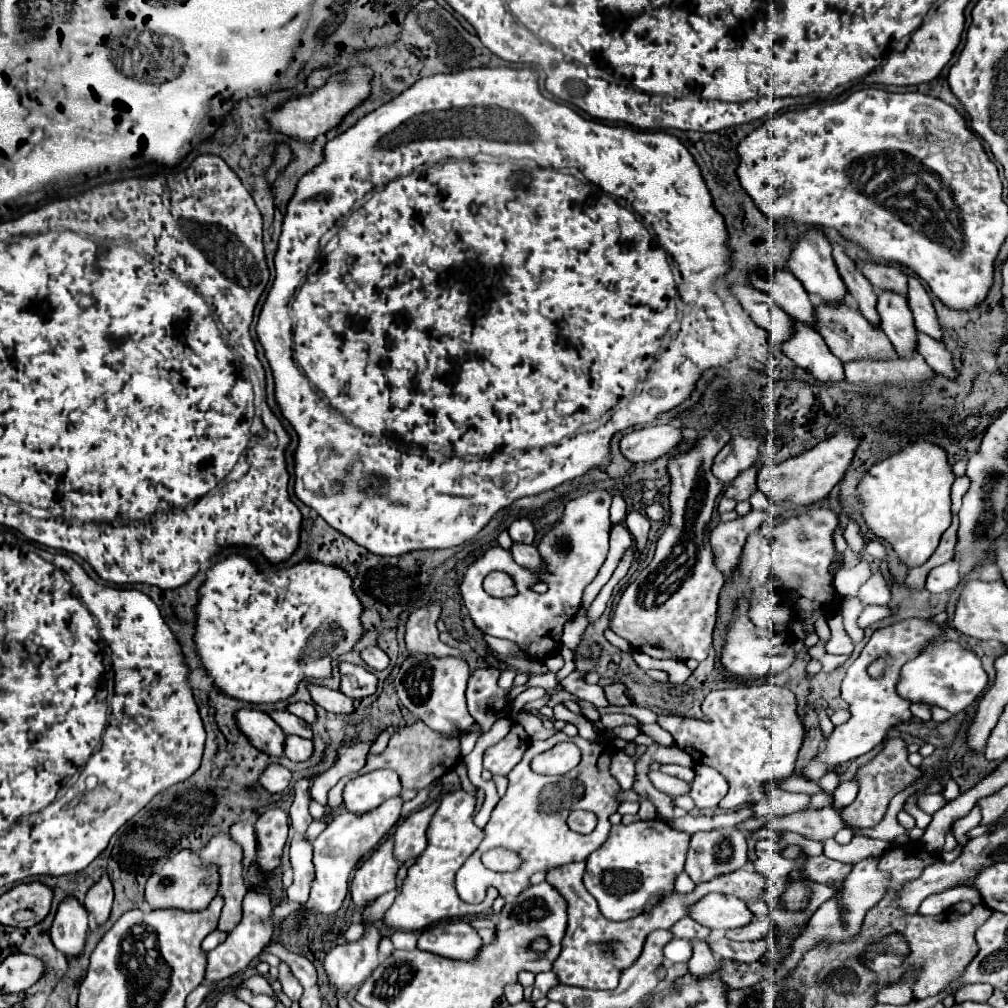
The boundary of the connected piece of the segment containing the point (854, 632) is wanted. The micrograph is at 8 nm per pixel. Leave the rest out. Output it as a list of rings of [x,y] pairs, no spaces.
[[[852,598],[852,600],[844,602],[844,610],[842,610],[842,614],[844,614],[844,628],[854,638],[854,642],[860,642],[864,638],[864,632],[862,632],[862,628],[856,622],[858,616],[860,616],[860,610],[862,610],[862,604],[860,604],[858,598]]]

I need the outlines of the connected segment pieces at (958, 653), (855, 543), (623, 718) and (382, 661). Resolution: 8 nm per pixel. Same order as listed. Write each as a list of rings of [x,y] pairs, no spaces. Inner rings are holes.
[[[936,640],[918,658],[910,660],[902,668],[902,678],[898,682],[898,694],[910,702],[924,702],[940,706],[950,714],[958,714],[974,704],[974,700],[988,686],[988,674],[984,672],[978,656],[964,650],[956,642]]]
[[[854,520],[846,526],[846,530],[844,530],[844,538],[846,538],[846,542],[848,542],[848,548],[852,548],[856,554],[862,552],[862,549],[864,548],[864,540],[860,538],[860,534],[858,534],[858,524],[856,524]]]
[[[602,714],[600,722],[606,728],[608,724],[634,724],[636,728],[642,728],[642,722],[638,722],[634,716],[628,716],[628,714]]]
[[[370,646],[366,650],[362,650],[362,658],[364,662],[374,668],[374,670],[384,670],[388,664],[390,664],[390,658],[386,656],[384,650],[380,650],[378,646]]]

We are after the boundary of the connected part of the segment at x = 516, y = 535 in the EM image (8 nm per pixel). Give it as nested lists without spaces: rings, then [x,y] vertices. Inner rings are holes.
[[[526,516],[514,520],[512,526],[508,528],[508,534],[510,534],[512,542],[520,542],[520,544],[532,544],[534,542],[534,526]]]

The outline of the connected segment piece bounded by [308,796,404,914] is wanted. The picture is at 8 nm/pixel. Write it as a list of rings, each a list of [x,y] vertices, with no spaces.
[[[400,796],[390,798],[380,808],[376,808],[376,810],[364,814],[364,816],[354,816],[350,812],[344,812],[344,814],[336,816],[326,826],[326,830],[312,842],[312,848],[314,848],[312,862],[314,862],[314,868],[316,868],[316,878],[312,882],[308,906],[318,906],[318,910],[322,914],[334,914],[342,906],[346,892],[348,892],[350,872],[392,830],[392,826],[396,824],[396,820],[400,816],[402,804],[404,802],[402,802]]]

